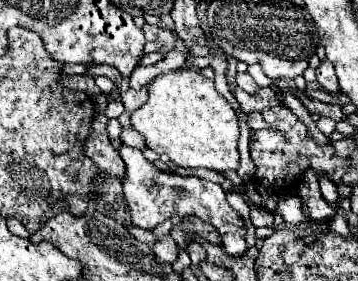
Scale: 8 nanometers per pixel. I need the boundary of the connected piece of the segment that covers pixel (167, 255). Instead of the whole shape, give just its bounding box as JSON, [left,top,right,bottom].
[151,216,179,264]

